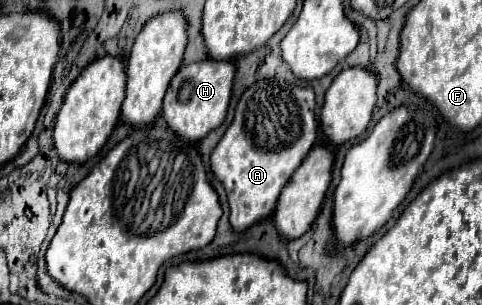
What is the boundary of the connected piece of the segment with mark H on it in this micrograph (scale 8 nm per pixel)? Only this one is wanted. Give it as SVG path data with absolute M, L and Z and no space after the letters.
M204 59L198 63L182 65L178 73L174 75L168 93L164 97L162 115L168 123L168 127L186 141L200 141L204 139L212 129L216 129L224 117L230 103L232 93L232 79L234 79L234 63L232 61L212 61Z

